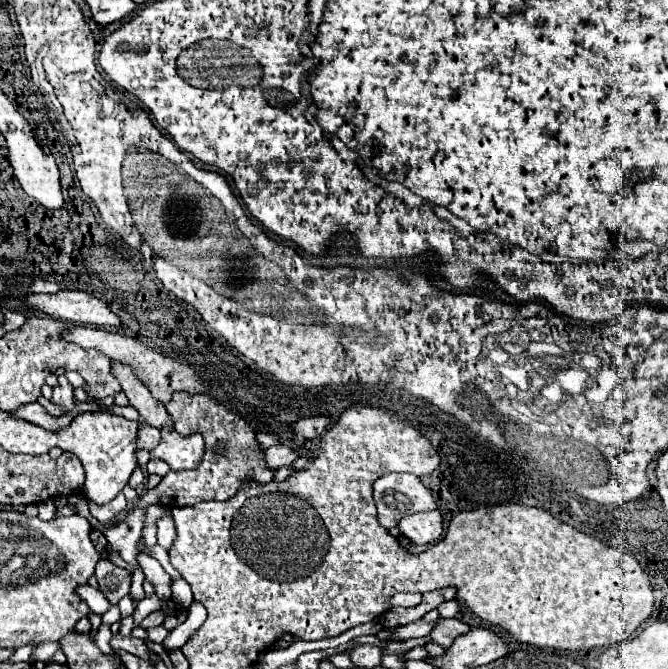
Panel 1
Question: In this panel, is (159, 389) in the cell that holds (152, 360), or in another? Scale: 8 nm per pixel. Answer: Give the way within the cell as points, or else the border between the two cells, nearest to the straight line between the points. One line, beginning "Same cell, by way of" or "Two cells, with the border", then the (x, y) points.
Same cell, by way of (159, 373)

